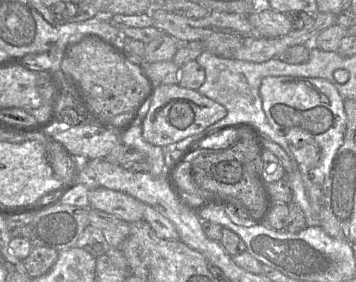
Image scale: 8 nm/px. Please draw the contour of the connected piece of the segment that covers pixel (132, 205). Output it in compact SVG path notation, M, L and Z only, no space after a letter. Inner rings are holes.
M90 185L89 207L133 223L144 220L144 203L119 191Z

